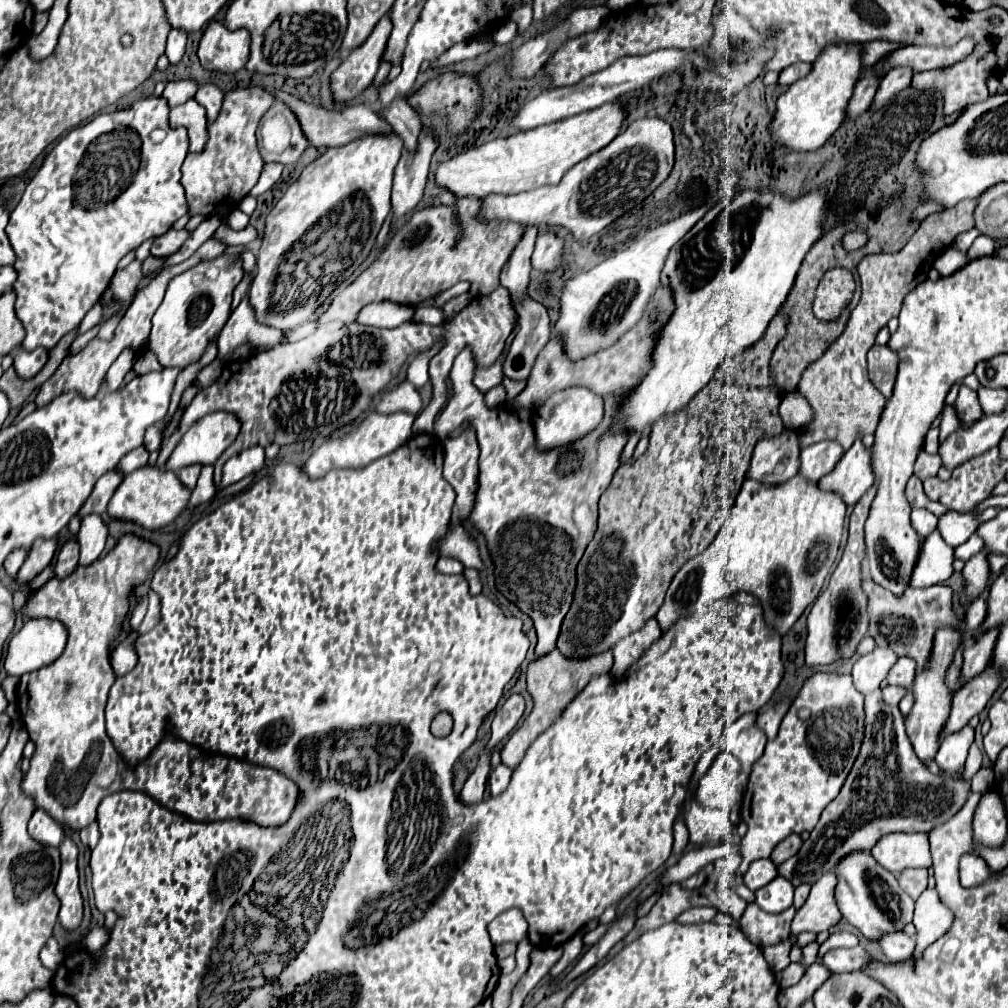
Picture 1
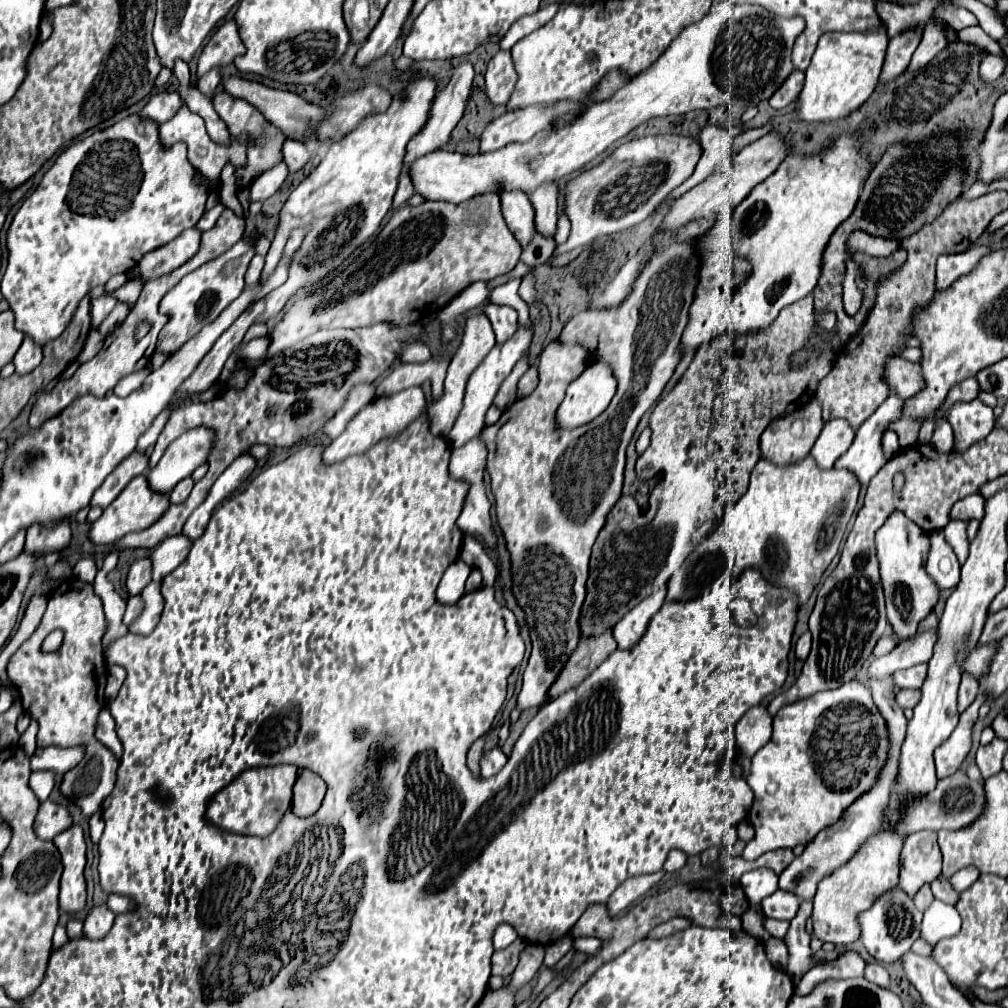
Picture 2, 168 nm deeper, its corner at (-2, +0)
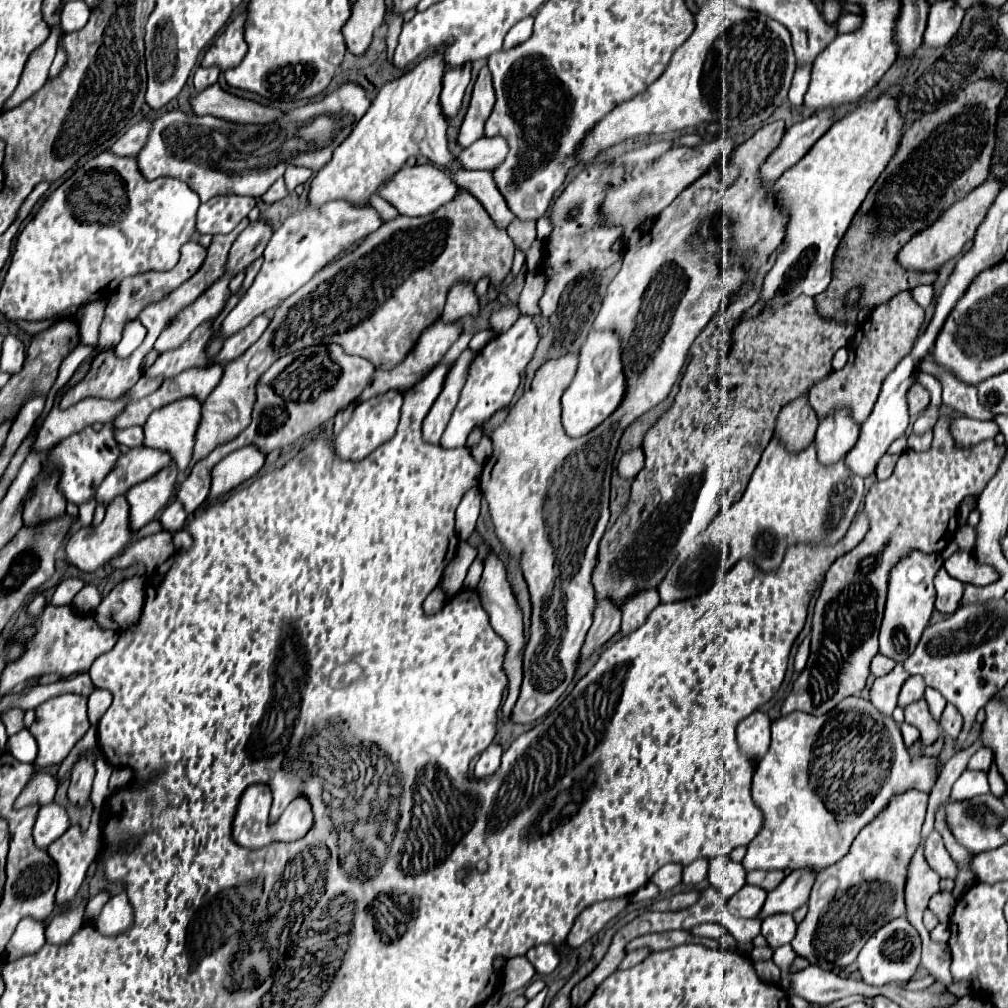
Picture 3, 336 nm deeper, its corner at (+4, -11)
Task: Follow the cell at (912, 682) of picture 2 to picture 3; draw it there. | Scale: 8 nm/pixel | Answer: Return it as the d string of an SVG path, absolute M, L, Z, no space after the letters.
M913 675L911 679L907 679L907 683L903 685L903 689L901 689L901 693L899 693L899 707L905 709L909 703L921 699L923 693L925 693L925 687L927 687L927 685L925 685L925 681L921 679L921 675Z

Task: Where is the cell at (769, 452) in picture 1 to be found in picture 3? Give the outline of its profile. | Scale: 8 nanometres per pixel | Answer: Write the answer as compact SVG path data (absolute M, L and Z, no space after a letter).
M803 395L801 399L795 399L781 409L781 413L777 417L775 437L783 439L787 449L797 453L815 439L817 423L819 423L819 419L817 419L813 407L809 405L807 395Z

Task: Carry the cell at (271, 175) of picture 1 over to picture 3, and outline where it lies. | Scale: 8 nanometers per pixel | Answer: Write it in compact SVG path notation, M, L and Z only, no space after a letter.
M277 179L271 187L269 187L269 191L265 193L265 195L261 195L261 199L265 201L265 203L275 203L275 201L279 201L279 199L283 199L283 197L287 197L287 189L285 189L285 181L283 179Z

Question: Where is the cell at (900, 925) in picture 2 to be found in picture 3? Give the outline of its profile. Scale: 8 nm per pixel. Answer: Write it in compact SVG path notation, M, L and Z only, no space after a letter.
M905 917L893 919L891 923L883 925L877 933L873 933L857 957L859 973L867 985L889 985L889 983L905 985L915 975L919 963L921 963L921 939Z

